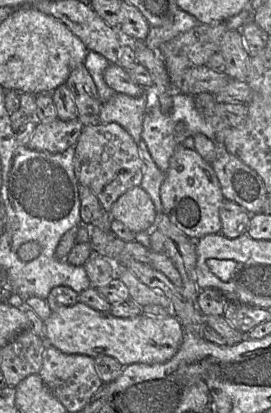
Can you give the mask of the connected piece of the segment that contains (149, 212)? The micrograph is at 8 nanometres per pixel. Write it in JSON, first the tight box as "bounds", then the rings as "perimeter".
{"bounds":[109,186,157,234],"perimeter":[[[134,186],[119,196],[109,213],[136,234],[153,229],[157,212],[144,189]]]}

